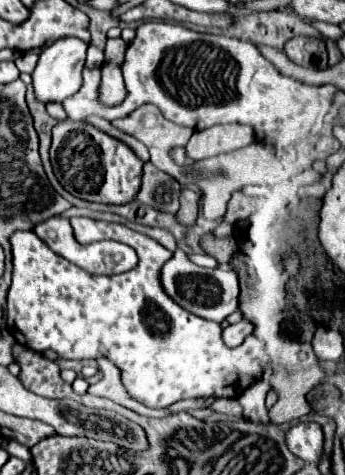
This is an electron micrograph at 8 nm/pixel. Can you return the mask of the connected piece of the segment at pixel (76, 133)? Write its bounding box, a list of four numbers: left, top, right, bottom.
[50,122,144,204]

